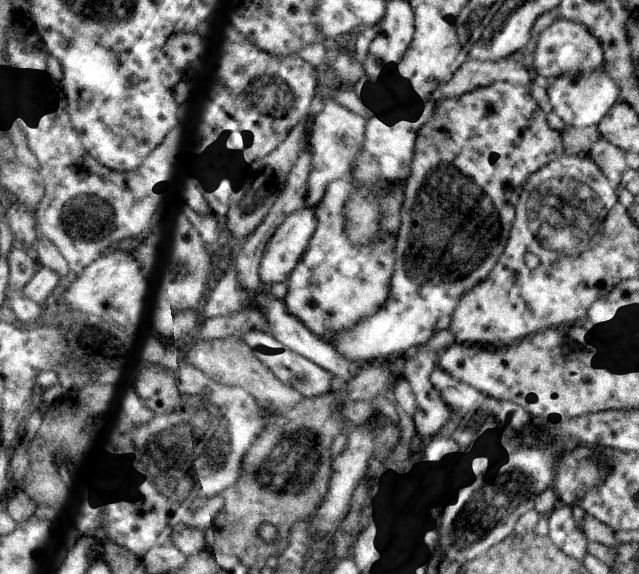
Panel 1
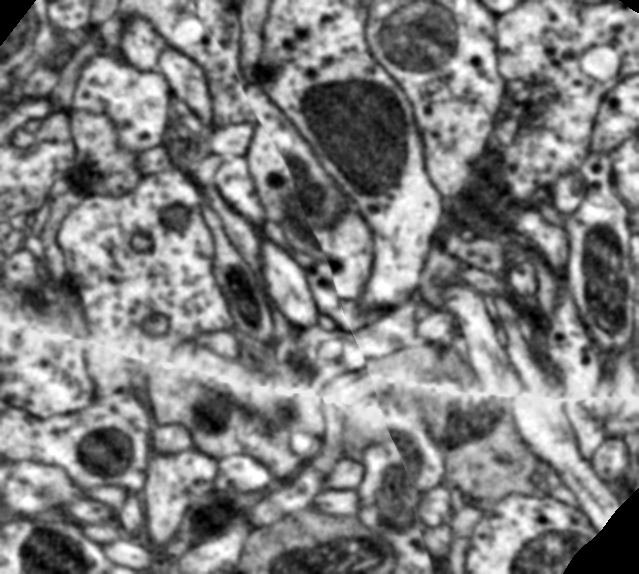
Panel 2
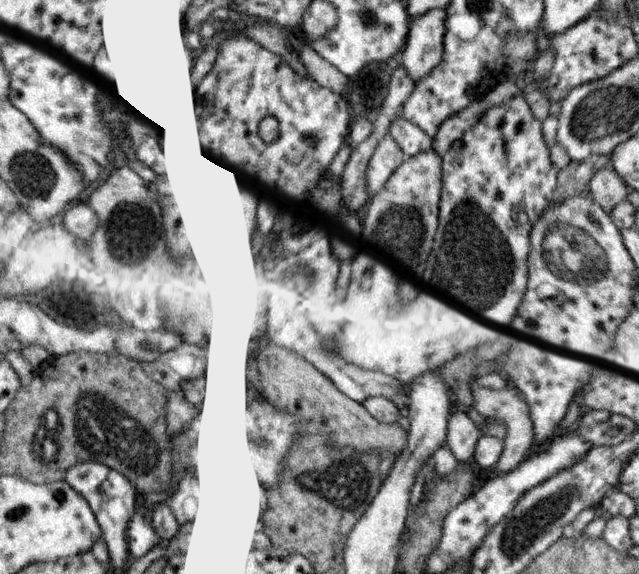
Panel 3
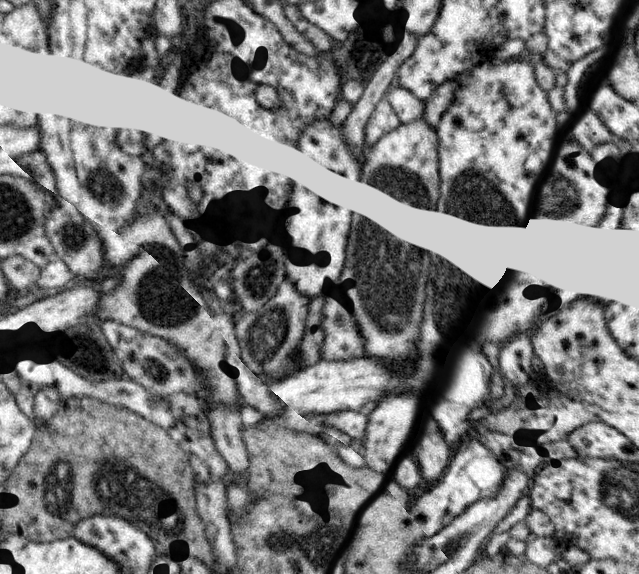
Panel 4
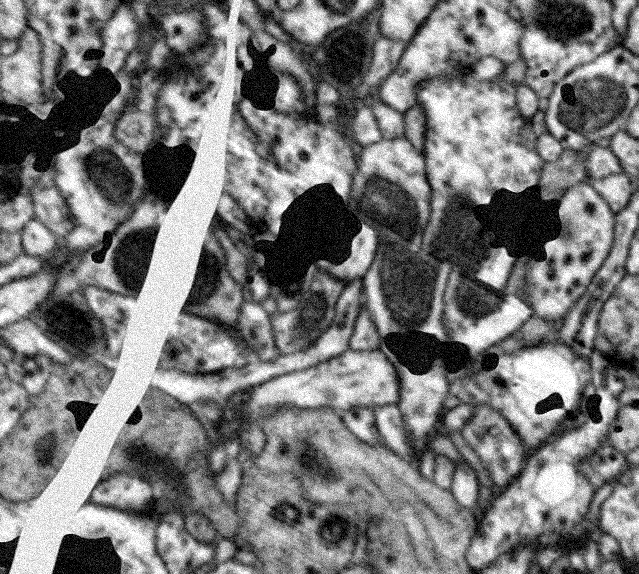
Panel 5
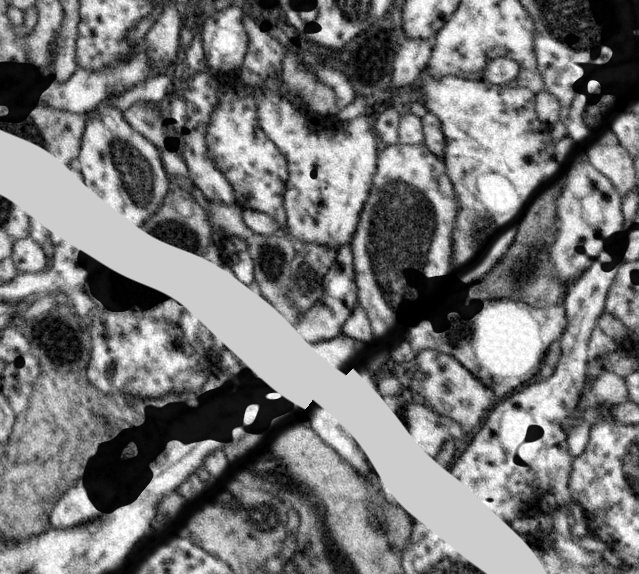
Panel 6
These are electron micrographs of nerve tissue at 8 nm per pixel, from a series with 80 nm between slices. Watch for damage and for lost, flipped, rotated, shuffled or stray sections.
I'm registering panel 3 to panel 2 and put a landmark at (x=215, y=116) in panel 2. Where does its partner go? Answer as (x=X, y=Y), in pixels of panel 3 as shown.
(x=417, y=105)

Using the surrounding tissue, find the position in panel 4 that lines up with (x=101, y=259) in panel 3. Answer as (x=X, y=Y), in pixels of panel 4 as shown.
(x=137, y=314)

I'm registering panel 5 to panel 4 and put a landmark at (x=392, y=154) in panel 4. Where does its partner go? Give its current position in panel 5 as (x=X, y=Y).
(x=382, y=165)

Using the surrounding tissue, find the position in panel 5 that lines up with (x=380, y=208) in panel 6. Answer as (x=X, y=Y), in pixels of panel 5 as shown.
(x=362, y=212)

